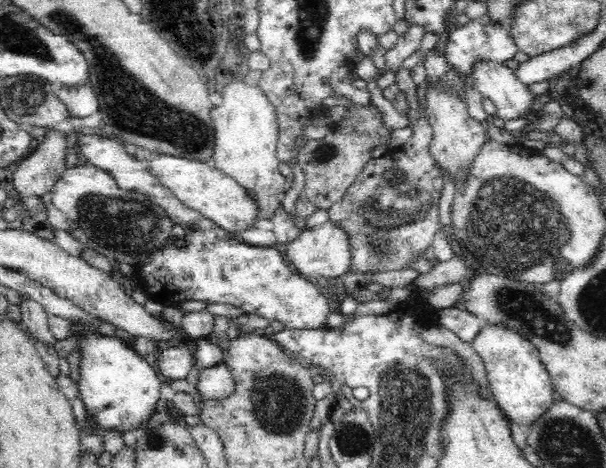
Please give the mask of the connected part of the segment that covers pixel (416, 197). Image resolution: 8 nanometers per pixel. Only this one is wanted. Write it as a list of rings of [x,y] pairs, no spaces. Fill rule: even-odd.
[[[401,69],[395,83],[408,100],[405,125],[412,130],[412,136],[400,150],[392,150],[392,156],[372,157],[344,196],[327,209],[329,220],[336,221],[349,233],[351,272],[404,270],[405,262],[416,252],[426,252],[440,233],[438,201],[444,182],[430,156],[433,128],[426,117],[420,116],[420,100],[411,73]]]

